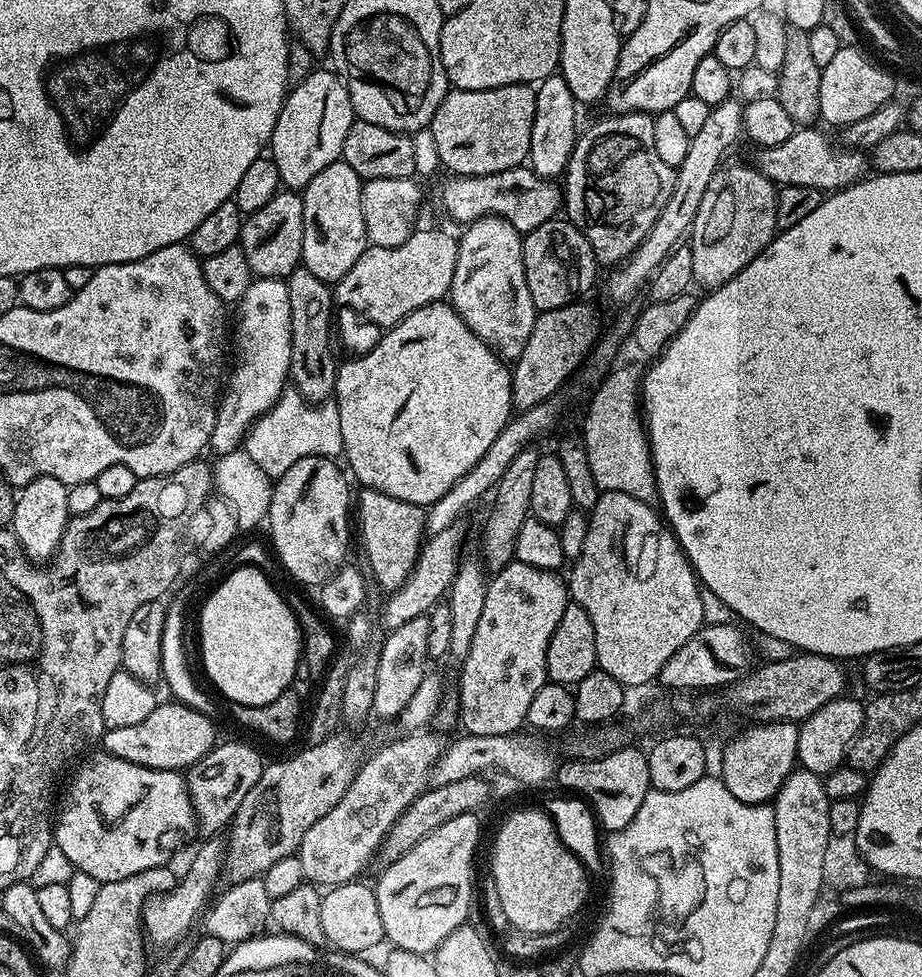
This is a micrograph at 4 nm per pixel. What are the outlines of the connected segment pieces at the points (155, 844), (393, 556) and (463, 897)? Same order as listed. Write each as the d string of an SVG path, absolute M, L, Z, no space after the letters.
M89 755L68 784L64 805L61 808L59 805L54 820L55 847L70 858L75 871L90 874L90 878L98 878L101 884L130 878L130 874L138 874L142 870L165 867L168 859L187 842L188 835L198 828L185 773L143 768L117 756L99 755Z
M361 487L360 501L355 501L354 512L360 515L360 540L364 543L364 556L368 559L367 571L385 590L401 587L414 570L425 535L425 509L418 504L390 498L373 488Z
M476 812L458 814L450 822L442 822L438 830L430 830L414 850L402 854L398 862L383 869L380 881L374 884L378 898L378 914L382 914L382 926L387 943L392 948L411 952L435 953L436 947L454 930L463 926L468 917L468 907L472 904L472 859L480 844L480 820Z

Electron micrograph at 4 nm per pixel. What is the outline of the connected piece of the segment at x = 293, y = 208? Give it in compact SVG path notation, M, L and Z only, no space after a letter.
M281 190L262 206L262 210L247 213L240 231L239 246L246 254L253 277L286 278L301 263L304 233L304 198L299 191Z

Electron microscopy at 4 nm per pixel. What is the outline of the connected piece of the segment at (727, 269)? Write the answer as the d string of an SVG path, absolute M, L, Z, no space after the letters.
M721 163L706 194L702 194L702 206L690 229L690 247L694 254L694 281L704 290L720 288L734 278L778 234L776 227L777 185L755 167L743 168L740 164Z

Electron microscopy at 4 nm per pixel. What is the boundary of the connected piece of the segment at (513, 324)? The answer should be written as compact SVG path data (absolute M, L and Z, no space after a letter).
M483 216L473 220L461 232L464 233L458 236L458 262L454 262L454 278L447 299L473 334L489 344L501 360L514 362L522 354L522 346L526 346L526 338L530 338L530 330L534 330L538 315L534 298L530 298L530 286L526 286L522 234L501 216Z

